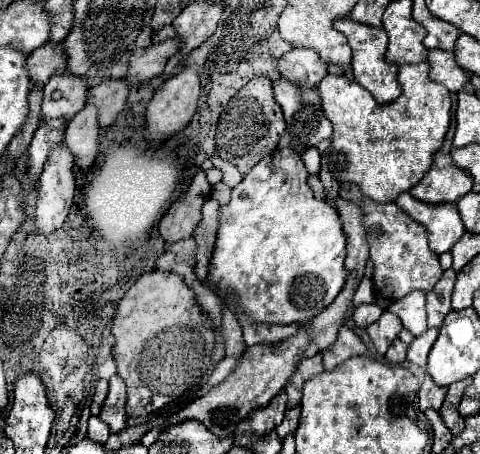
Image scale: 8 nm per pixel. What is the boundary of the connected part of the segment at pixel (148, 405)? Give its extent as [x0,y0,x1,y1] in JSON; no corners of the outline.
[112,270,214,416]

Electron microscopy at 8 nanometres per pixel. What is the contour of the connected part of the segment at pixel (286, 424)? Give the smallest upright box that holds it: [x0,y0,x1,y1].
[276,406,300,438]

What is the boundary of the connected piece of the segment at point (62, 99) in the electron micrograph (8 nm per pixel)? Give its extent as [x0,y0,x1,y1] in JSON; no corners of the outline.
[42,72,88,120]

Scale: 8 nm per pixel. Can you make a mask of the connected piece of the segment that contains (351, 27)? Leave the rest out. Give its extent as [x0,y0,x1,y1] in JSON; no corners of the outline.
[334,16,400,104]

